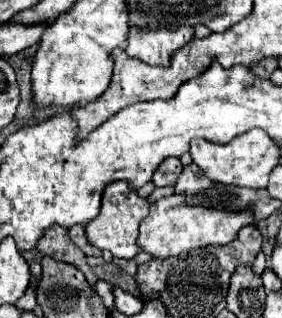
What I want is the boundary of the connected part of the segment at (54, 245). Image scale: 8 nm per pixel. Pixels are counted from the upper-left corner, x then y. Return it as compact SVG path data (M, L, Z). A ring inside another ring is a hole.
M50 227L46 231L46 235L38 241L36 249L42 253L42 255L48 255L48 257L54 257L56 261L64 261L64 263L70 263L74 265L76 269L80 269L86 279L96 285L96 275L90 271L88 263L86 263L86 255L70 241L68 237L68 231L62 229L62 227Z

